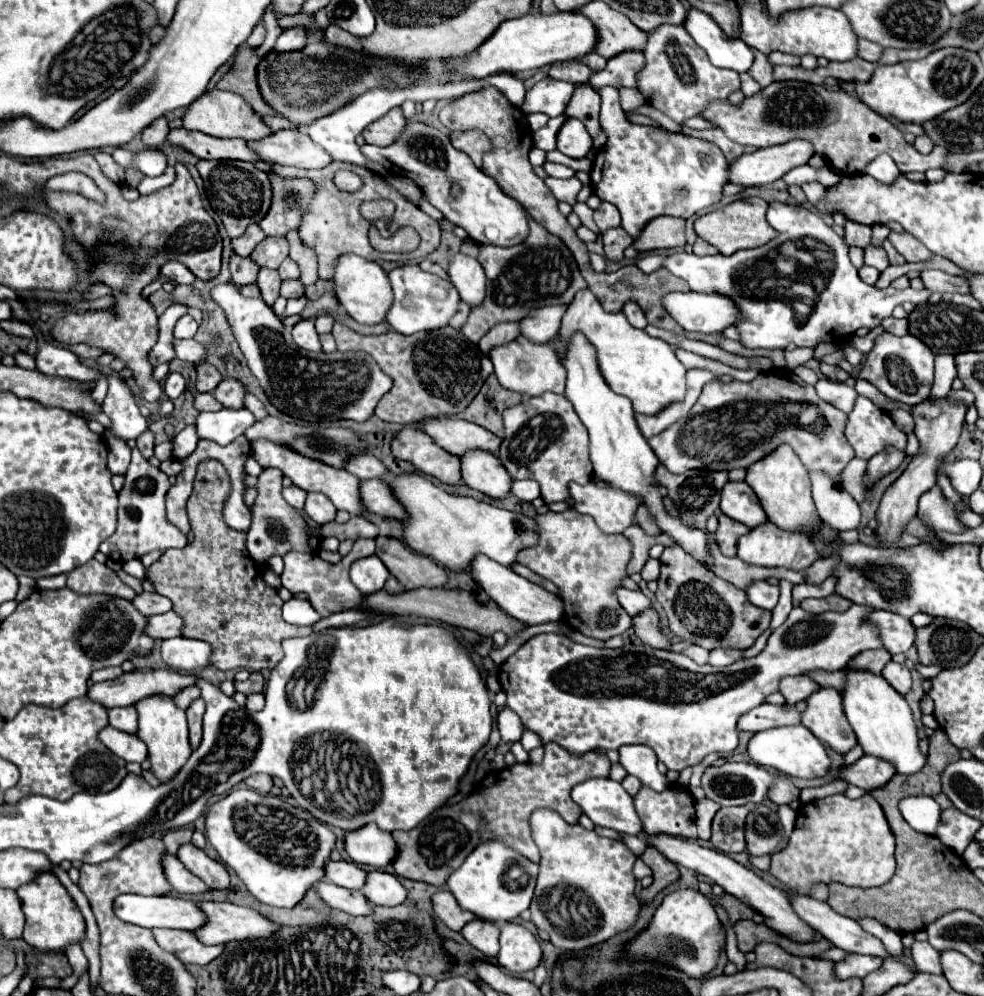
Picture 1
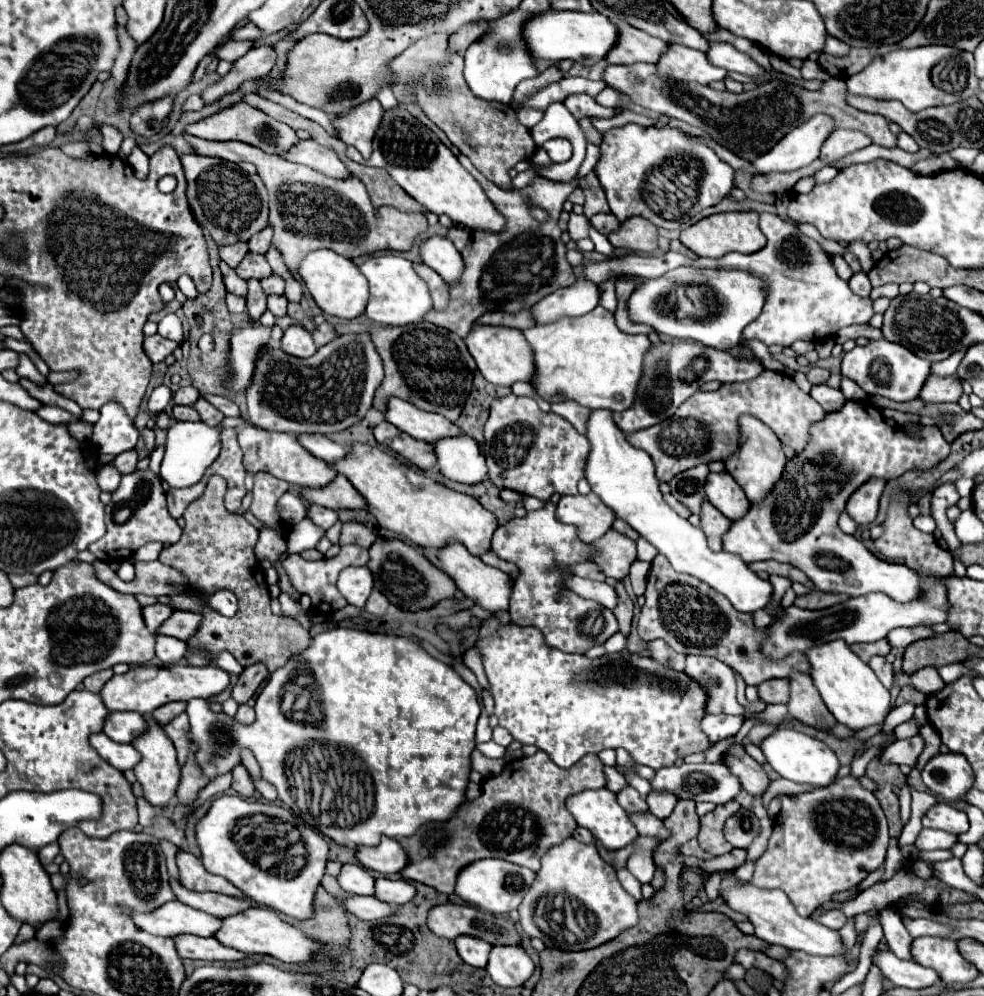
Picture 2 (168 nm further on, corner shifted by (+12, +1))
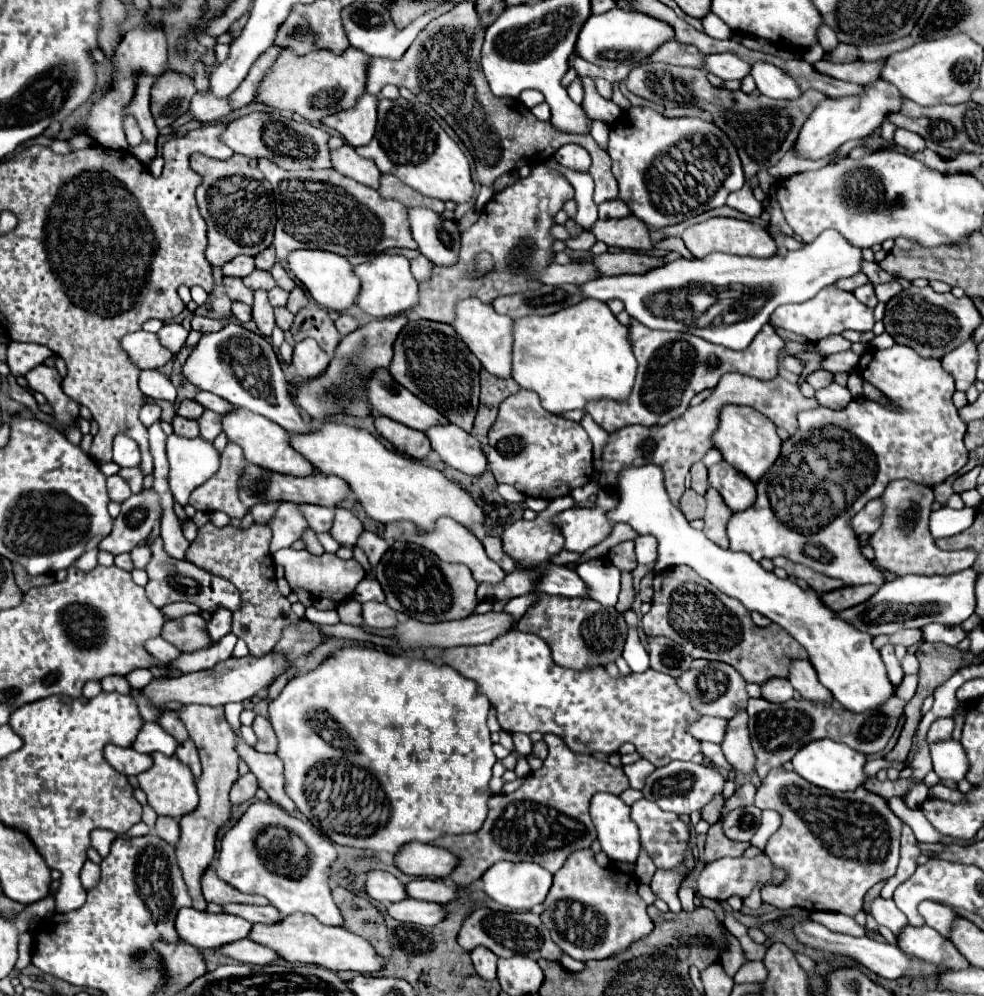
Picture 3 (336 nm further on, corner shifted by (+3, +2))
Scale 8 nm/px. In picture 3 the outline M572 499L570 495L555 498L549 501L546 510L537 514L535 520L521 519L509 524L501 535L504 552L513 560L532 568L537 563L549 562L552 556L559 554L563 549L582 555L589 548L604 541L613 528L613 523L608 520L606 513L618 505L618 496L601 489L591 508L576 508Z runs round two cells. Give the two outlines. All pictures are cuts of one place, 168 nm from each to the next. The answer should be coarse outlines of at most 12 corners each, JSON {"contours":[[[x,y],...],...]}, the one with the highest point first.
{"contours":[[[601,489],[593,507],[571,507],[551,525],[563,549],[582,555],[613,528],[618,496]],[[572,496],[549,501],[532,521],[502,531],[503,550],[532,568],[563,550],[555,515],[575,507]]]}

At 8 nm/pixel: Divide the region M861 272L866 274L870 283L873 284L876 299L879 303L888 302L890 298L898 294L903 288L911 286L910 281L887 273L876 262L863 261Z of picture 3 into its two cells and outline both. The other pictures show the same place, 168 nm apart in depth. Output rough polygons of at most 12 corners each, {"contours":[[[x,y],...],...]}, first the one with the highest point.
{"contours":[[[863,261],[861,272],[873,285],[895,281],[903,288],[910,281],[887,273],[876,262]],[[895,281],[875,284],[873,288],[879,303],[903,289]]]}

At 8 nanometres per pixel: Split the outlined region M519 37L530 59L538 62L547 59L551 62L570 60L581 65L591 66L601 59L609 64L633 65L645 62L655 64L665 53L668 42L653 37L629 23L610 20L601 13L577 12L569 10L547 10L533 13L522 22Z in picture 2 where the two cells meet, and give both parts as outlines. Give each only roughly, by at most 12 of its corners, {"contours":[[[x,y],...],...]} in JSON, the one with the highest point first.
{"contours":[[[533,13],[519,37],[530,59],[591,66],[617,42],[601,13]],[[612,20],[617,42],[609,64],[655,64],[668,42],[629,23]]]}

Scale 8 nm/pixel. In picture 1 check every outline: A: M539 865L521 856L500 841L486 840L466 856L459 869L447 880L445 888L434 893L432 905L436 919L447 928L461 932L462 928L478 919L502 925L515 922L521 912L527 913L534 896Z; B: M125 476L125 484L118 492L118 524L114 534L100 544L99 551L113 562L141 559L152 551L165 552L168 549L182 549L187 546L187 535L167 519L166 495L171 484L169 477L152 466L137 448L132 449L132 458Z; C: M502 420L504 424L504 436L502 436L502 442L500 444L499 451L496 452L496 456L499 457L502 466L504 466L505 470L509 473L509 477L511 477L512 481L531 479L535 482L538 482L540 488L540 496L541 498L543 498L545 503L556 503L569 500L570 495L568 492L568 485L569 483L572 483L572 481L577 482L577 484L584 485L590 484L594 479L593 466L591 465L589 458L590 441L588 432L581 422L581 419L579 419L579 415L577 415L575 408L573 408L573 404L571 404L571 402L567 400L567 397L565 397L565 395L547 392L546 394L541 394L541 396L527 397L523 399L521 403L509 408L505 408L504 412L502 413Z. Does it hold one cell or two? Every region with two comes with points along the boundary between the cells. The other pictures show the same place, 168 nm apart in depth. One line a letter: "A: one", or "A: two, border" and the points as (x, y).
A: two, border (445, 888), (451, 892), (462, 907), (471, 911), (477, 917)
B: one
C: one

